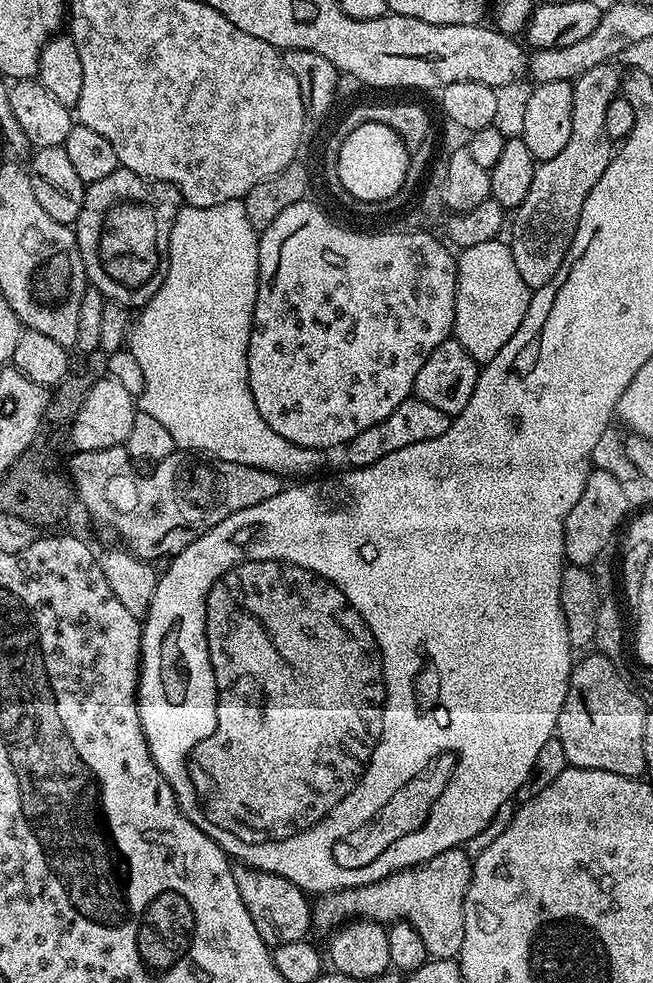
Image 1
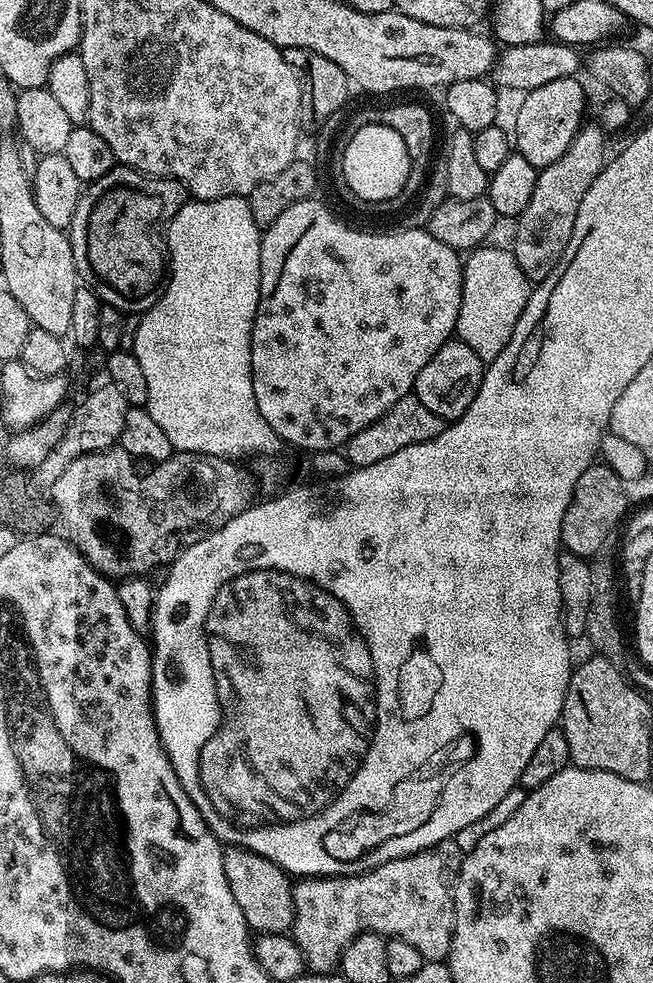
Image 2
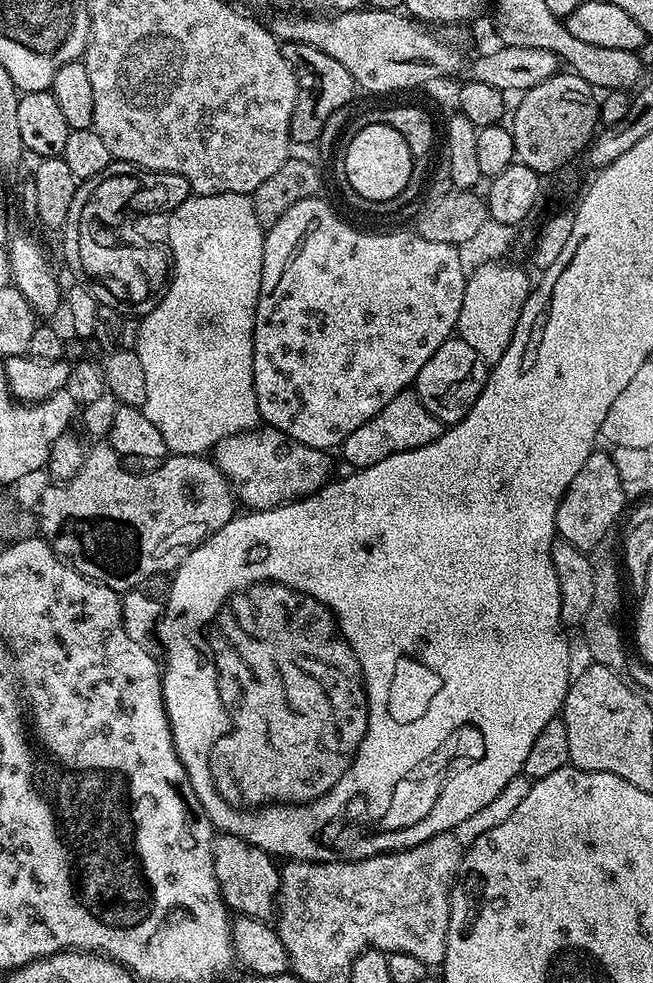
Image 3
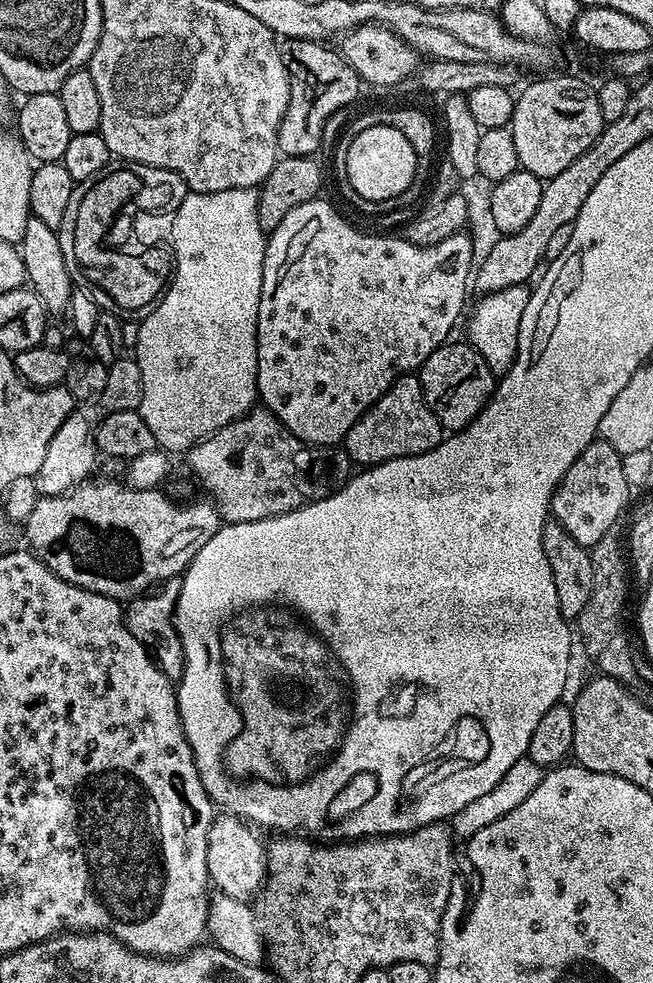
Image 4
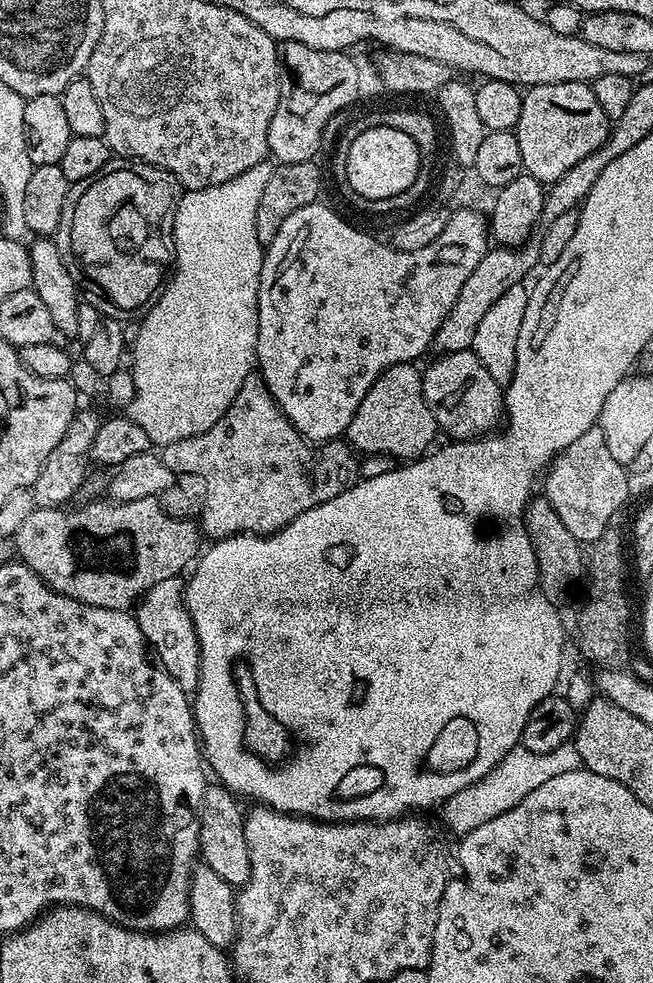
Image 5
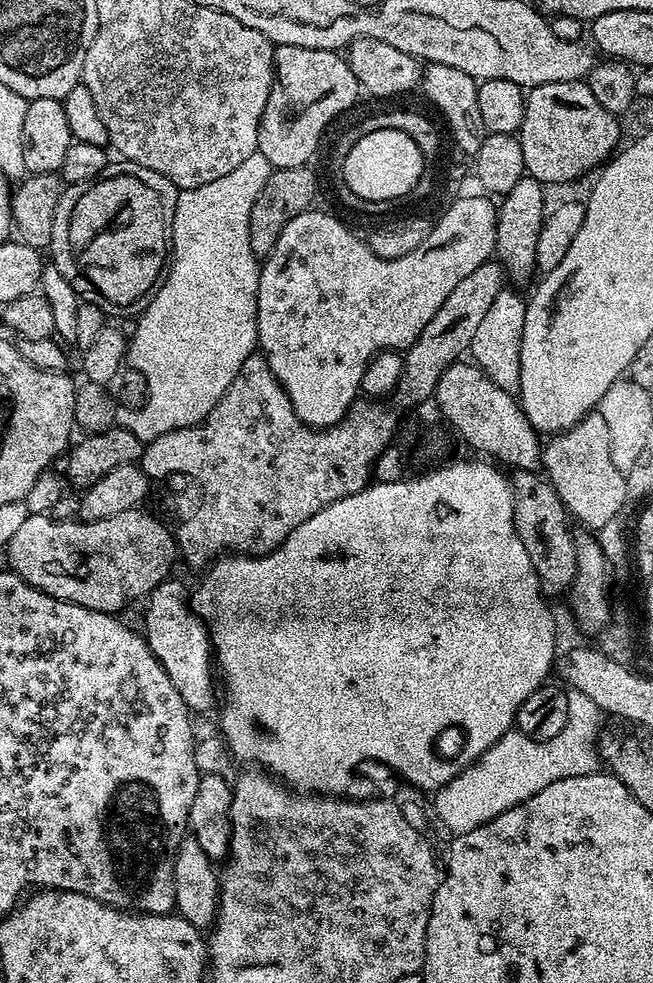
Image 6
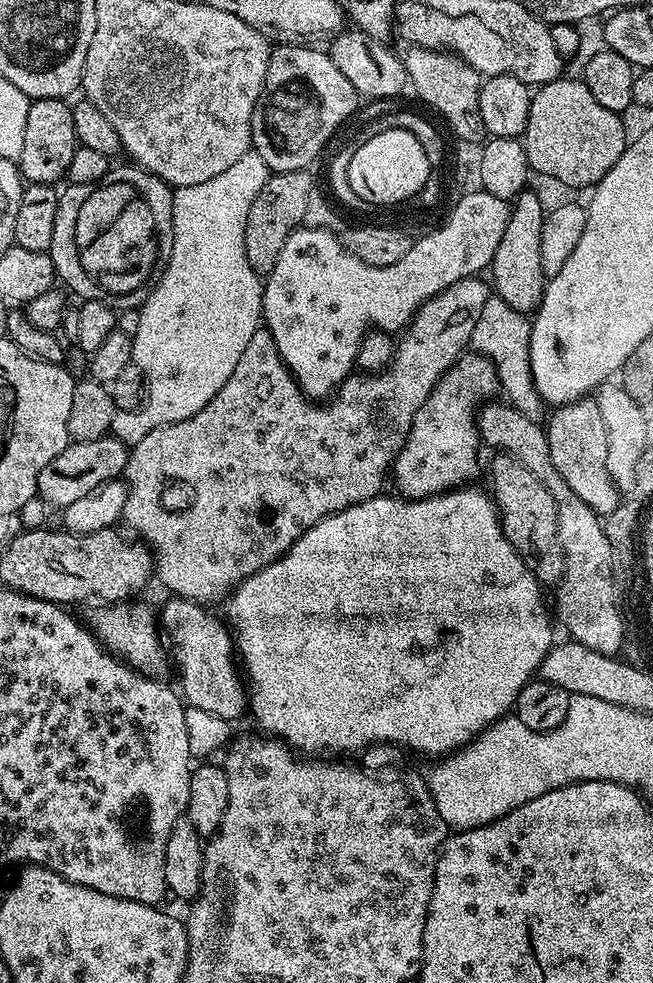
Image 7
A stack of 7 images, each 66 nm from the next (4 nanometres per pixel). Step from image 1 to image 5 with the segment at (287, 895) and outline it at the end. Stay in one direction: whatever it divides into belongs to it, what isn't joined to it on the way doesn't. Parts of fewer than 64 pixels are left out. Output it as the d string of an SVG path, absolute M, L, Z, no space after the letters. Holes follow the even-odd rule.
M219 782L207 785L202 794L200 803L200 851L199 859L218 878L222 878L233 886L242 886L250 878L250 854L246 846L246 834L244 833L245 809L240 809L241 801L236 793L224 787Z

